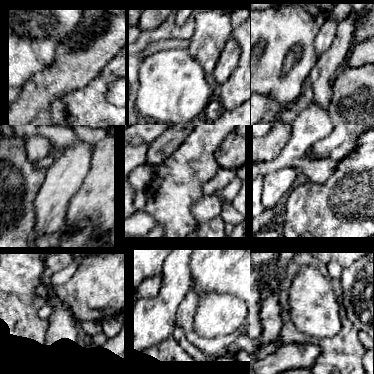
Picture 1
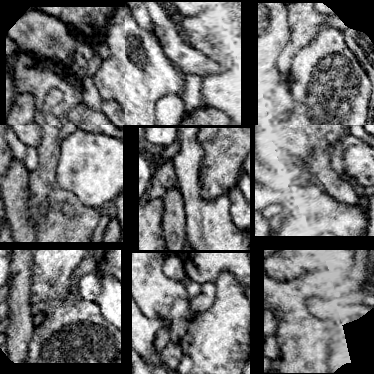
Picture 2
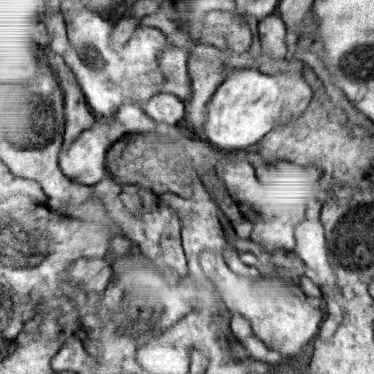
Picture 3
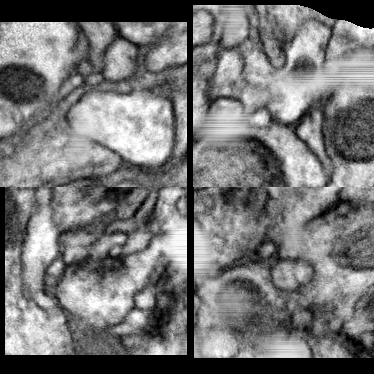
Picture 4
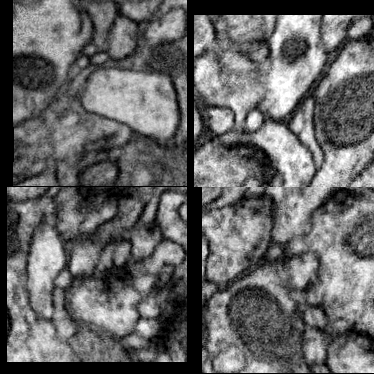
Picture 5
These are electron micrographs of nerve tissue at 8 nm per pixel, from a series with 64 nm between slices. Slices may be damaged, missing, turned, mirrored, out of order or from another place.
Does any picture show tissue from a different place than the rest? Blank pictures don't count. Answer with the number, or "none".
none

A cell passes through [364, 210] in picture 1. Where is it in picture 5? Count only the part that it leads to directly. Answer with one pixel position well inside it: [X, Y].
[357, 238]

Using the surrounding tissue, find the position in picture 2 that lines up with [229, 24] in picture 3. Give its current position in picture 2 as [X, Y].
[54, 106]

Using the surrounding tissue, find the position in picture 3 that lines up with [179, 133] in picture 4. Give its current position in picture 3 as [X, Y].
[205, 117]

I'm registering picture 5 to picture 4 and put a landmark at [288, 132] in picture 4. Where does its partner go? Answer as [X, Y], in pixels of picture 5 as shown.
[282, 129]

